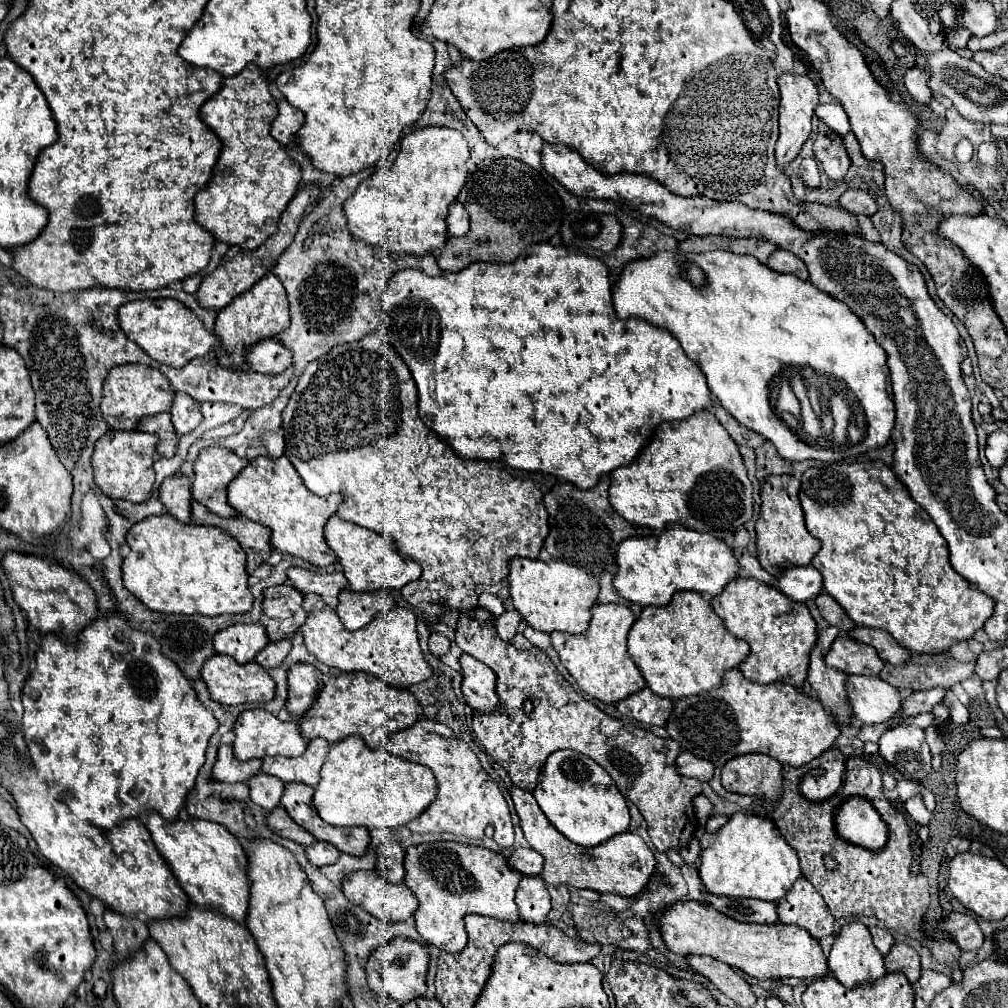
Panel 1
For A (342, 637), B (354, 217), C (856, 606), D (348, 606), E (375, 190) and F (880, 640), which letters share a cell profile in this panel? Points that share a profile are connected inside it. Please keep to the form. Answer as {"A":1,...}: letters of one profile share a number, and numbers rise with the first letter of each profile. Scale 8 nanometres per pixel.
{"A":1,"B":2,"C":3,"D":4,"E":2,"F":5}

